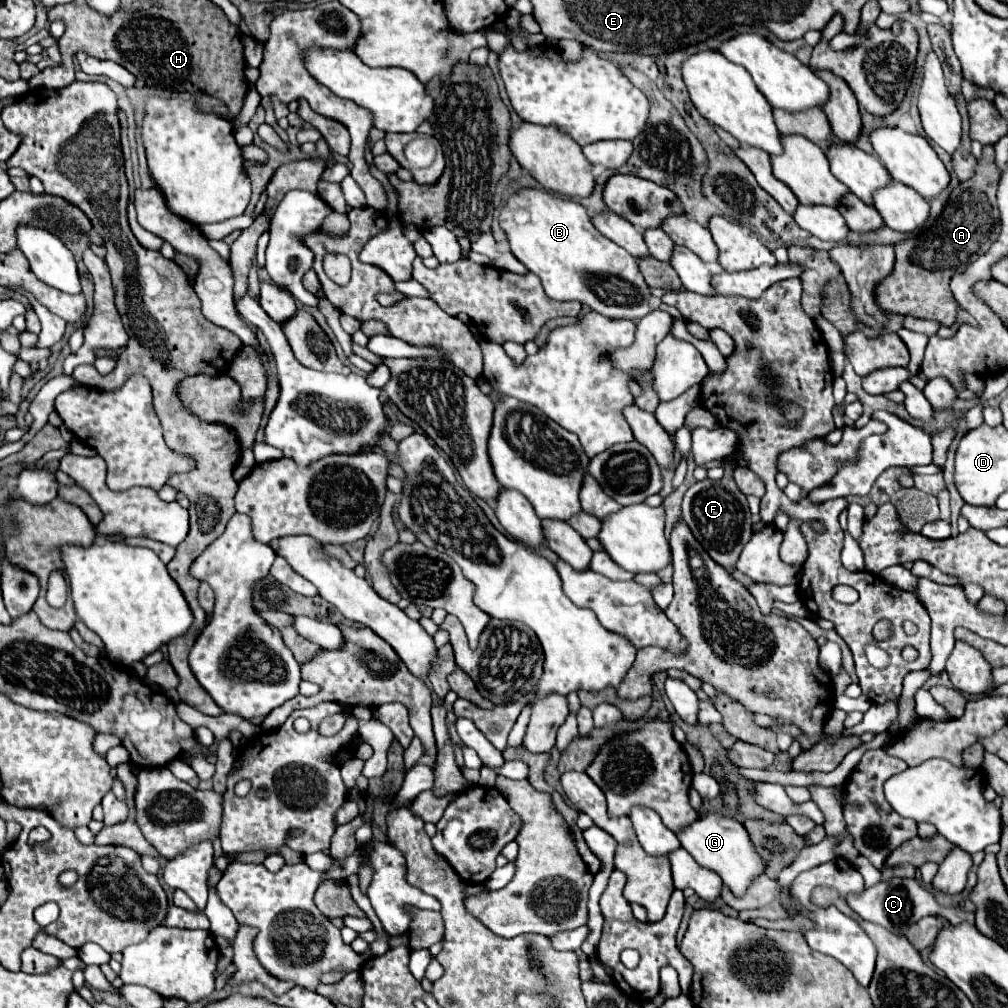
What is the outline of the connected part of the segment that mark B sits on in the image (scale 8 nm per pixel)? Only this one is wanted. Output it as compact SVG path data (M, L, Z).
M523 188L509 198L499 222L507 232L515 258L541 278L545 294L553 300L579 300L613 320L627 318L635 322L653 312L649 302L651 288L637 268L637 258L609 238L603 238L579 202L545 190Z

